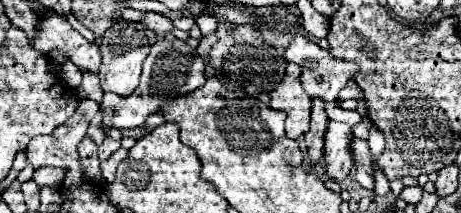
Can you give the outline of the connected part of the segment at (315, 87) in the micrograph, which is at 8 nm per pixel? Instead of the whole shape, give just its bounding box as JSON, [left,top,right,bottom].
[284,35,358,102]

